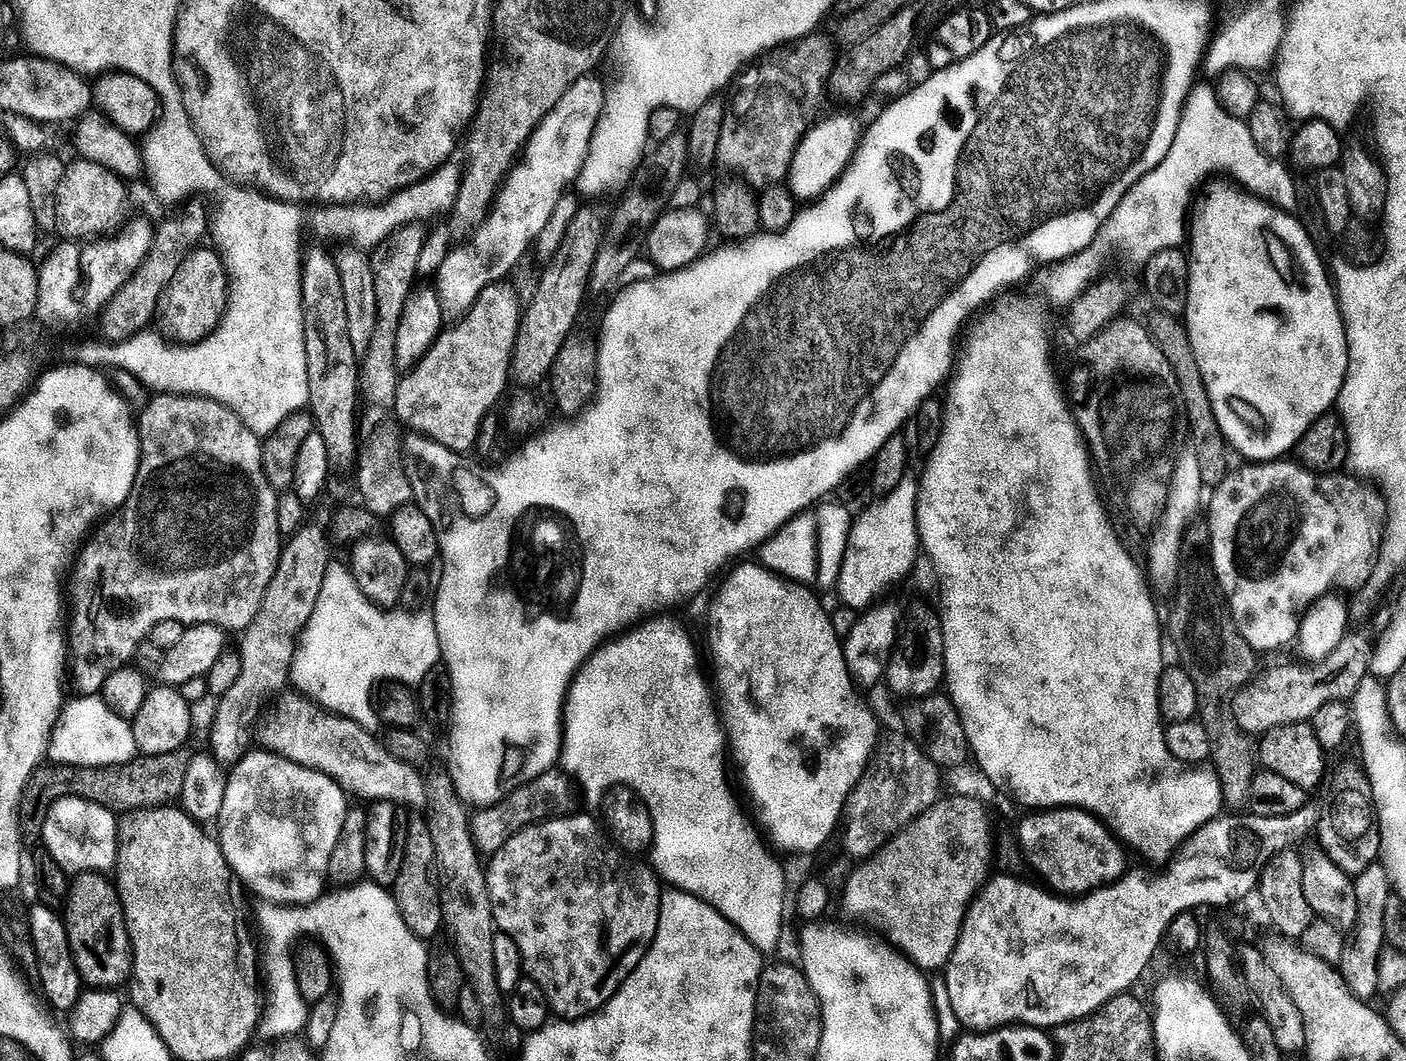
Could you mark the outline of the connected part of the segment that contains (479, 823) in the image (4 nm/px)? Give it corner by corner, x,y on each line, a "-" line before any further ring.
549,770
533,775
534,778
529,784
521,783
519,786
513,787
504,799
492,804
489,808
479,809
471,817
473,842
480,854
495,852
511,836
527,828
529,824
539,824
541,820
557,820
559,816
571,816
577,811
577,785
568,772
556,771

